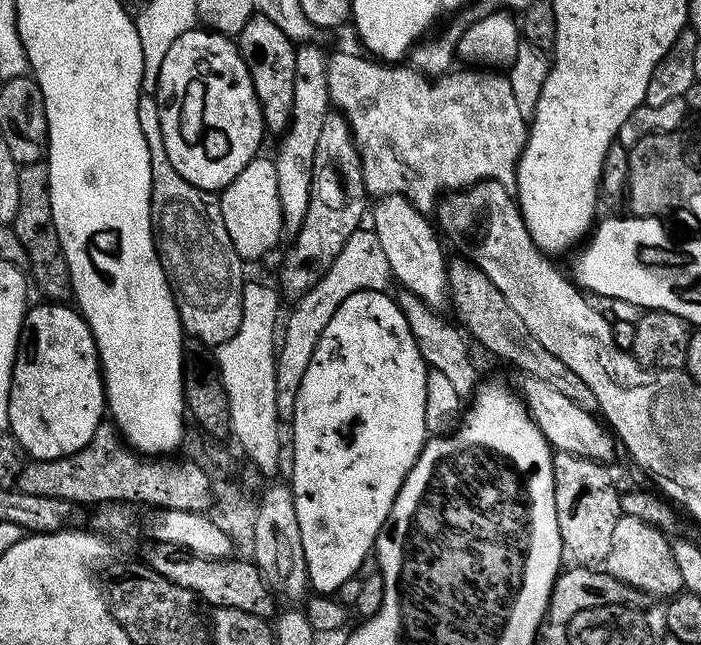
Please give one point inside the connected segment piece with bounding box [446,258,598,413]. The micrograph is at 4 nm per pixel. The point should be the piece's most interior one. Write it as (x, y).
(480, 310)

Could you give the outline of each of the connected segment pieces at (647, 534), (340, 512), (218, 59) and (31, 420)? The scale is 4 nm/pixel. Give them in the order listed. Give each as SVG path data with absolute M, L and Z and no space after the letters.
M621 515L618 526L614 526L614 539L610 542L606 571L641 593L653 592L656 596L664 596L663 598L675 596L684 587L672 545L665 533L638 518L626 515Z
M387 291L355 292L350 294L350 298L346 298L346 302L342 302L342 306L338 306L338 310L334 310L334 318L326 322L326 330L322 330L322 338L318 338L318 346L314 346L314 358L310 358L310 366L306 366L306 375L302 377L302 386L298 386L298 398L290 417L292 423L290 487L294 498L294 510L298 514L298 530L302 530L302 550L306 554L308 583L313 593L336 594L342 582L355 577L360 571L362 562L373 555L378 534L394 506L394 498L404 485L406 474L410 474L429 435L426 426L426 378L430 369L424 363L422 354L414 342L414 334L410 334L410 326L402 310L396 305L395 299L388 295Z
M196 26L193 27L192 31L177 38L174 46L170 46L170 50L166 50L166 58L162 58L162 66L158 74L158 86L154 95L162 122L163 152L170 158L170 166L174 166L174 170L178 170L178 174L182 174L182 178L186 178L186 182L190 182L207 192L219 193L227 184L234 182L234 178L238 178L238 174L242 174L244 167L256 159L261 151L260 143L263 142L264 136L266 137L266 129L264 127L264 115L260 109L260 100L256 97L256 91L252 85L252 75L248 72L246 62L240 56L239 47L229 37L223 36L221 32L209 32L203 27Z
M40 302L40 305L29 307L28 315L24 317L24 326L22 329L23 344L22 355L17 359L16 367L12 369L12 389L8 399L8 428L10 435L24 447L25 453L34 460L53 460L74 454L94 438L97 428L100 427L106 416L106 401L104 398L104 377L100 375L100 359L96 343L92 337L92 331L88 323L84 321L83 316L75 307L69 306L64 302Z

